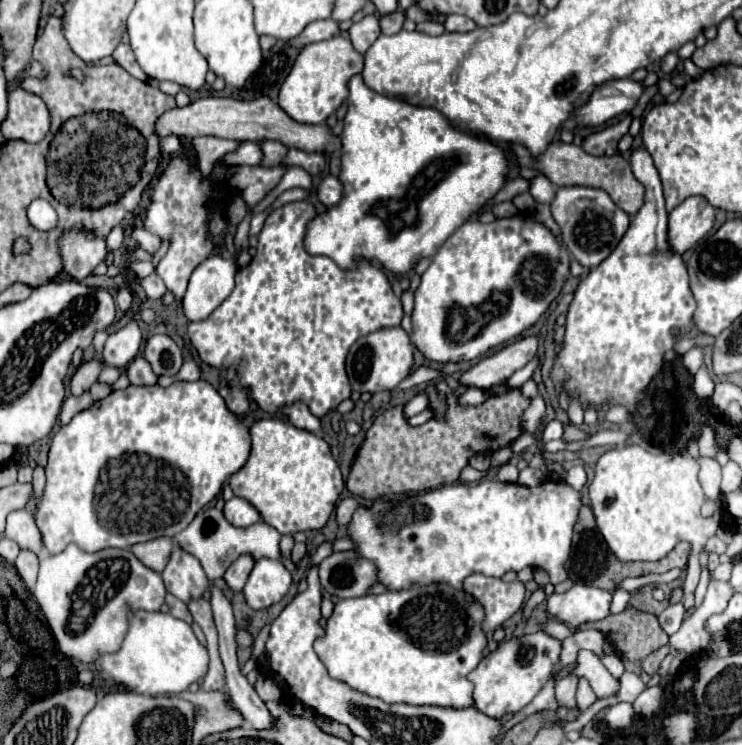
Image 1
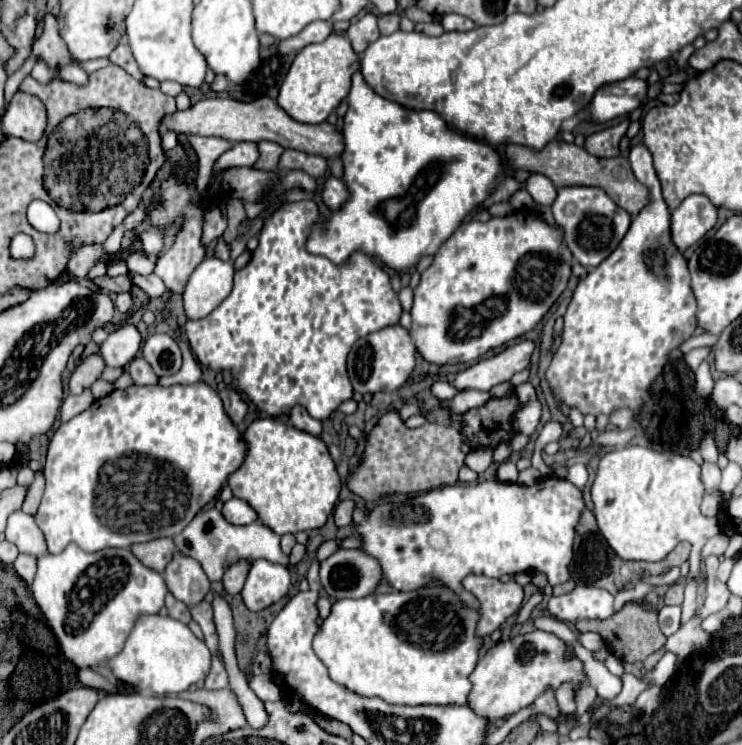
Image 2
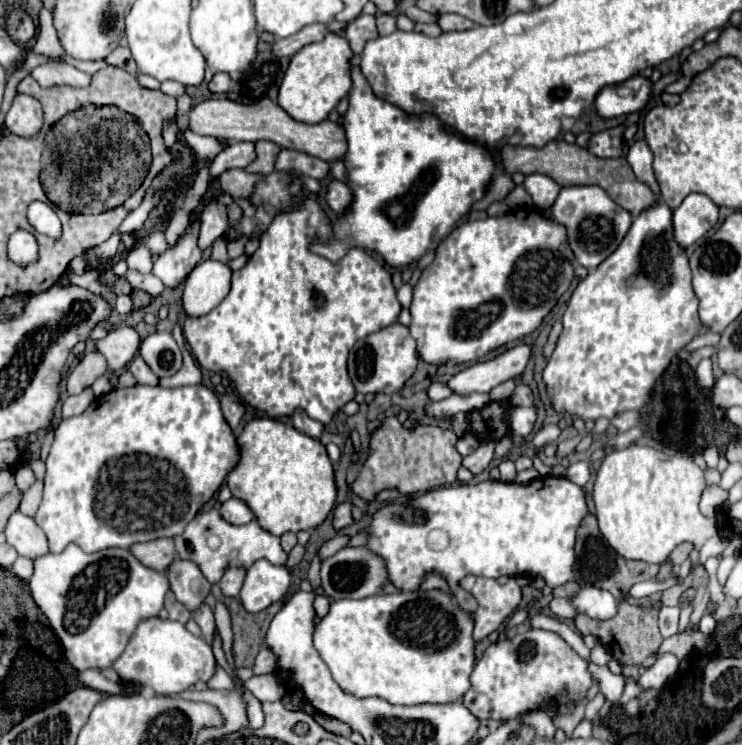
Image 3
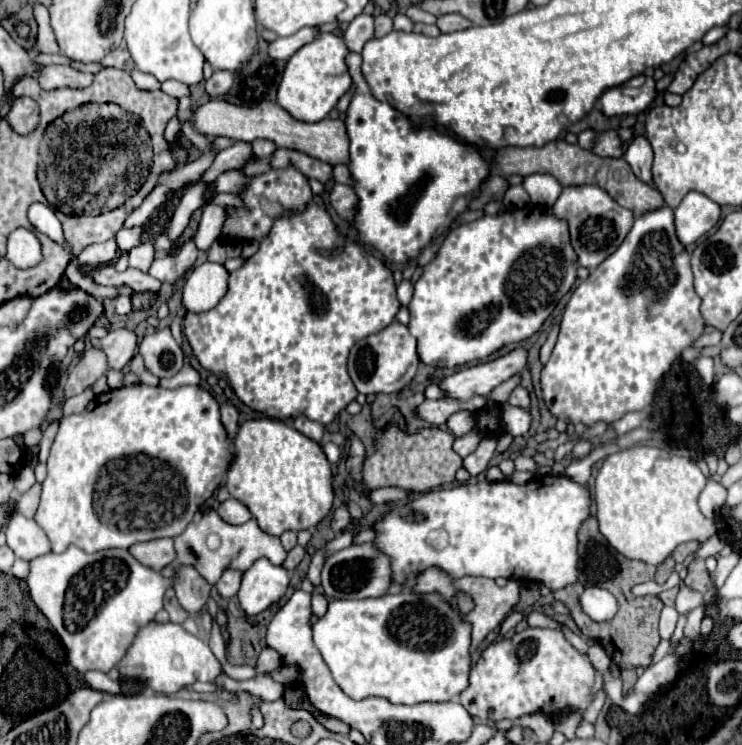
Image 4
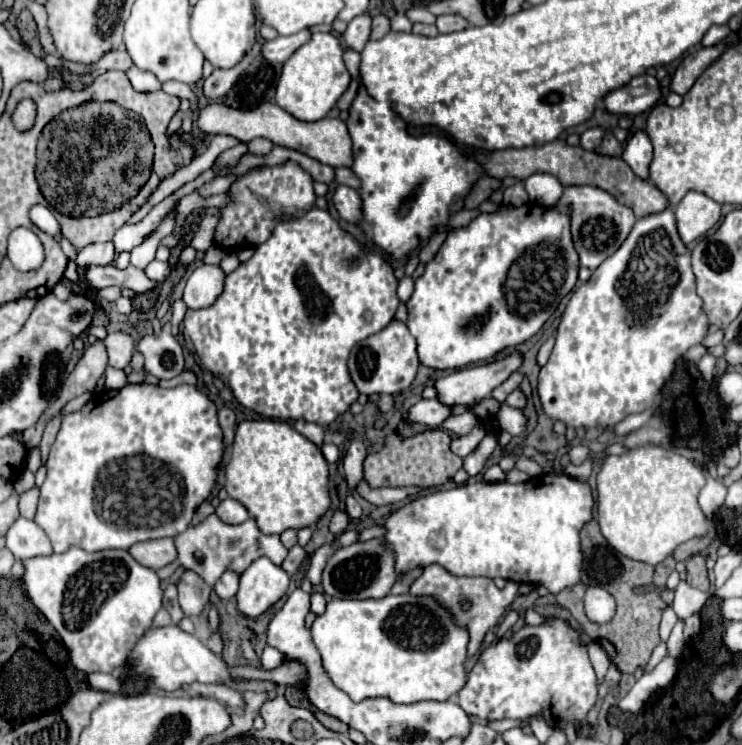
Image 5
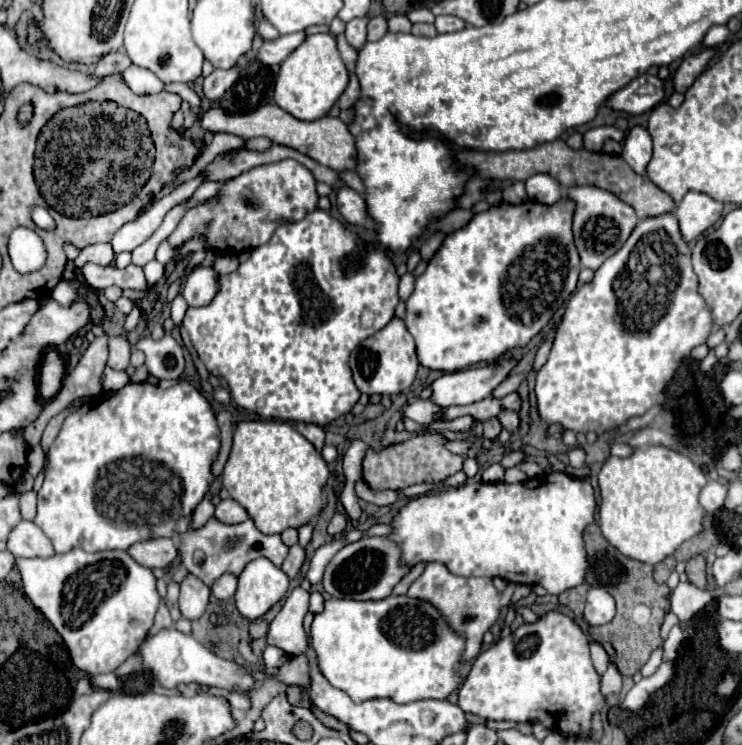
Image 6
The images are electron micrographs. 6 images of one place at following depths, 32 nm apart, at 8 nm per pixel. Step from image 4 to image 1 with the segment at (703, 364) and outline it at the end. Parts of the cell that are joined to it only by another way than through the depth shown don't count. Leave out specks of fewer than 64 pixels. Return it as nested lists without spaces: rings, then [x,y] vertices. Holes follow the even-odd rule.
[[[700,368],[698,374],[694,376],[694,390],[696,390],[696,396],[700,398],[700,402],[704,402],[704,400],[708,400],[712,396],[712,392],[714,392],[712,388],[714,388],[714,382],[712,382],[708,370]]]

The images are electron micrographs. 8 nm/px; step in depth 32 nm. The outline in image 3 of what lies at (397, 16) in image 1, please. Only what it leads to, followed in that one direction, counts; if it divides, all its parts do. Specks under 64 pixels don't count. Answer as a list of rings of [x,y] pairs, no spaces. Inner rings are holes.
[[[380,14],[380,16],[376,18],[376,24],[378,24],[380,36],[392,34],[392,32],[396,30],[396,16],[392,16],[392,14]]]

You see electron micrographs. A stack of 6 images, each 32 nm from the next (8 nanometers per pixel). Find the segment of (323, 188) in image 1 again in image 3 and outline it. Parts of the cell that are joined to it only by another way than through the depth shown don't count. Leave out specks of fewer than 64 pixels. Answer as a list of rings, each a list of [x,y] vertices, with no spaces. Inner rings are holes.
[[[330,180],[324,198],[326,198],[328,206],[330,206],[336,214],[340,214],[340,212],[344,212],[346,206],[352,202],[352,192],[350,192],[348,184],[344,184],[344,182],[340,182],[340,180]]]

